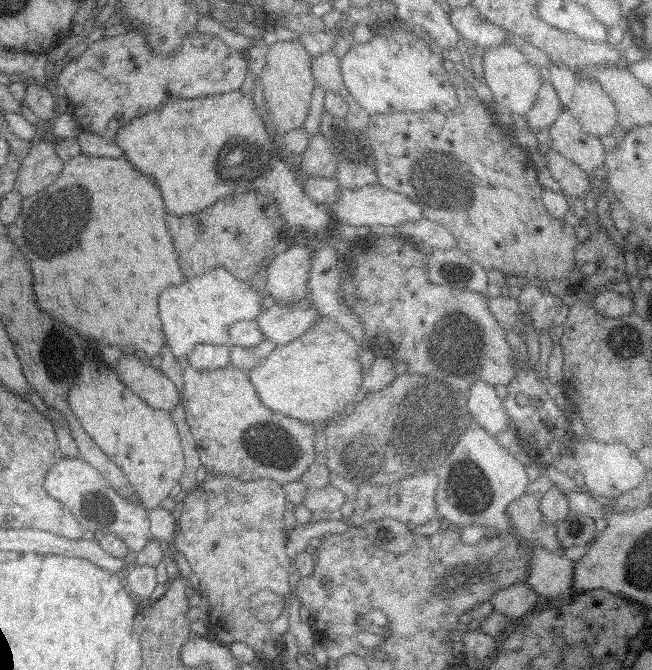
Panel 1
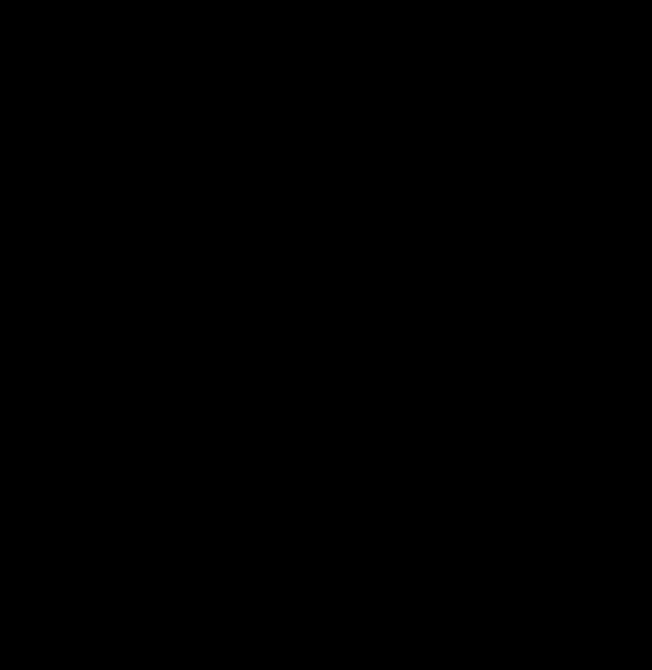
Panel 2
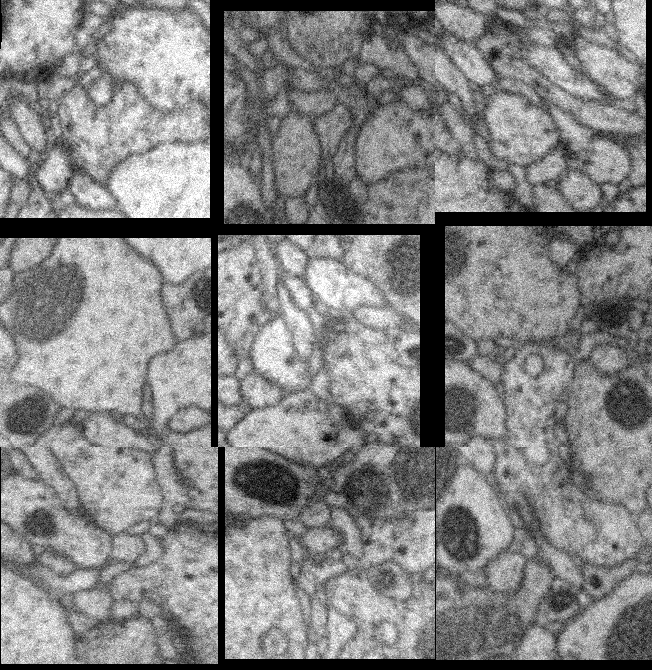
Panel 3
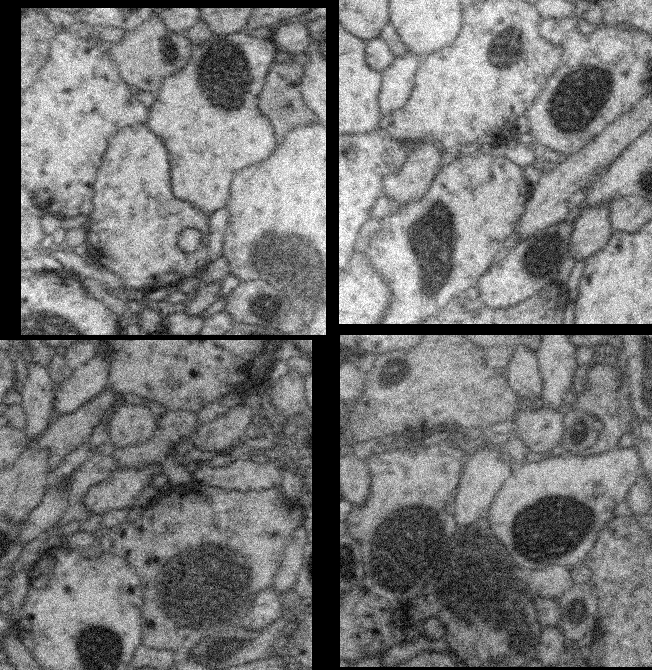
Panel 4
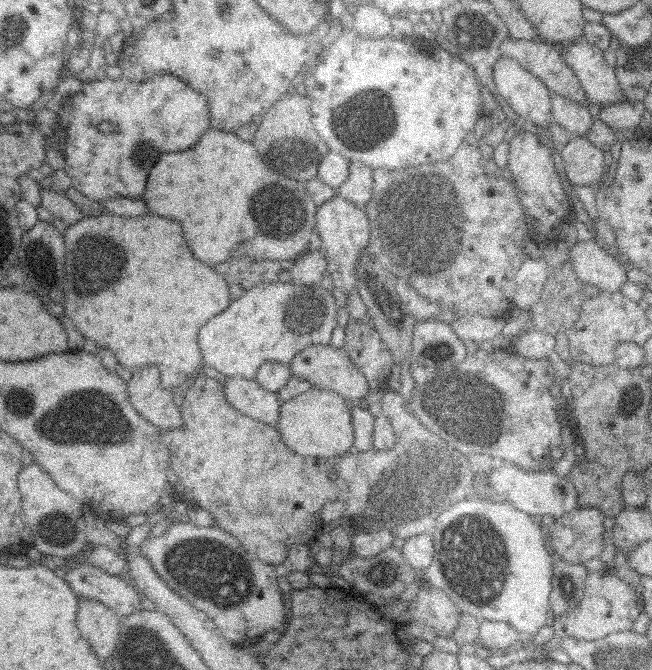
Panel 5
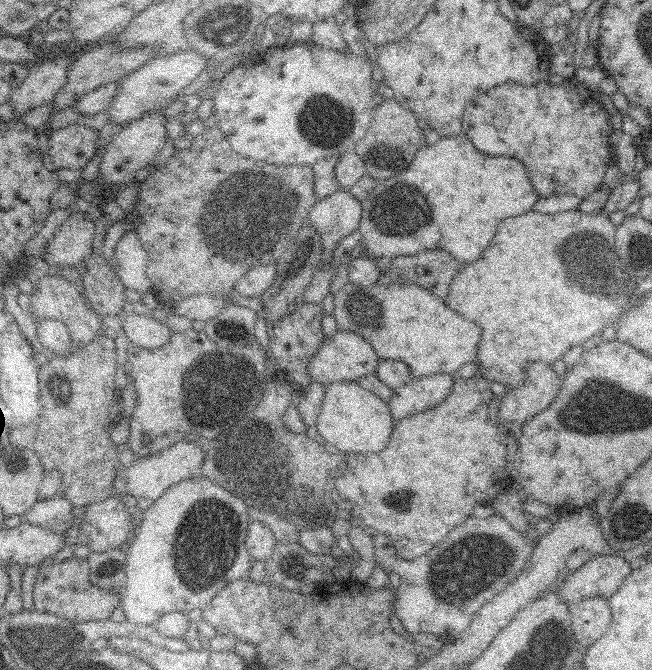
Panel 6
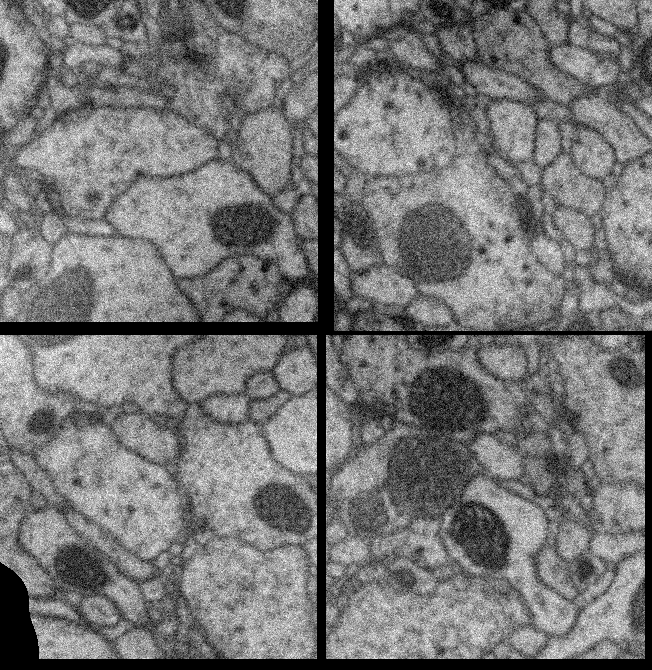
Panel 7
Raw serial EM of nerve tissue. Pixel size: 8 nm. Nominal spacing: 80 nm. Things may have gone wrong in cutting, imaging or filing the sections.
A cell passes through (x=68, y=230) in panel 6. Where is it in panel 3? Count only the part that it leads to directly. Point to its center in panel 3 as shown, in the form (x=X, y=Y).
(x=550, y=205)

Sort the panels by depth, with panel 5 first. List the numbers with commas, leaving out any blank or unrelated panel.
5, 6, 4, 7, 1, 3

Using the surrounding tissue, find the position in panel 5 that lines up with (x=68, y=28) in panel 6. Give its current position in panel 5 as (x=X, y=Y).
(x=582, y=38)

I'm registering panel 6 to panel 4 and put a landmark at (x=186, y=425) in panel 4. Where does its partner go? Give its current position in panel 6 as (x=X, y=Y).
(x=73, y=196)

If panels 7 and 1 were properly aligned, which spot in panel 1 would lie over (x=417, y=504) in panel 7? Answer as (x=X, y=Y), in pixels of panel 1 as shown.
(x=419, y=461)

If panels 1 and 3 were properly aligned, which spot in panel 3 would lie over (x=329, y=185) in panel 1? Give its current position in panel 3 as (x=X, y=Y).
(x=309, y=262)

